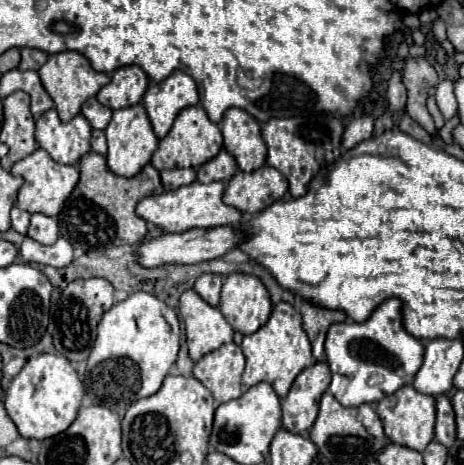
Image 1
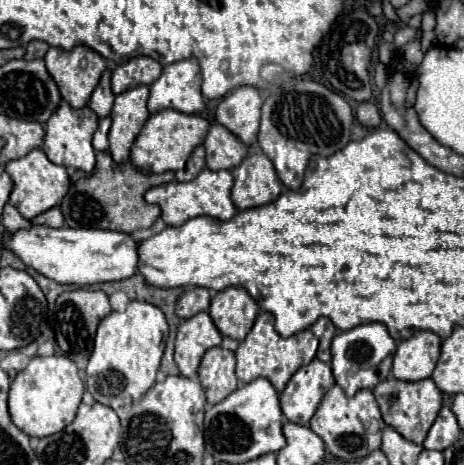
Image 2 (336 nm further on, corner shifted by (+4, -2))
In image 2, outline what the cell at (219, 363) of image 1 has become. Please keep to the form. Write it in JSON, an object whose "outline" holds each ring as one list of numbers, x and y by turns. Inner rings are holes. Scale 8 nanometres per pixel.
{"outline":[[225,348,207,350,199,366,199,380,209,404,227,398,239,384,235,376,235,354]]}

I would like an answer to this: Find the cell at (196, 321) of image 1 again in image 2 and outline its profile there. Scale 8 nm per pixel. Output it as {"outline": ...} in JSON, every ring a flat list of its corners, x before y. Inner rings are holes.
{"outline":[[199,312,179,324,175,340,175,362,179,372,197,380,197,368,209,348,221,346,221,332,215,328,207,312]]}

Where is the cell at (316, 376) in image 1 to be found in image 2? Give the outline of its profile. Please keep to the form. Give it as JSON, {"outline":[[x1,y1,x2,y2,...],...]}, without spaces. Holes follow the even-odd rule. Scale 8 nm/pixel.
{"outline":[[313,358,307,366,301,366,291,380,287,382,285,390,279,394,281,410,289,422,307,426,311,416,315,414,323,394,335,384,331,366]]}

